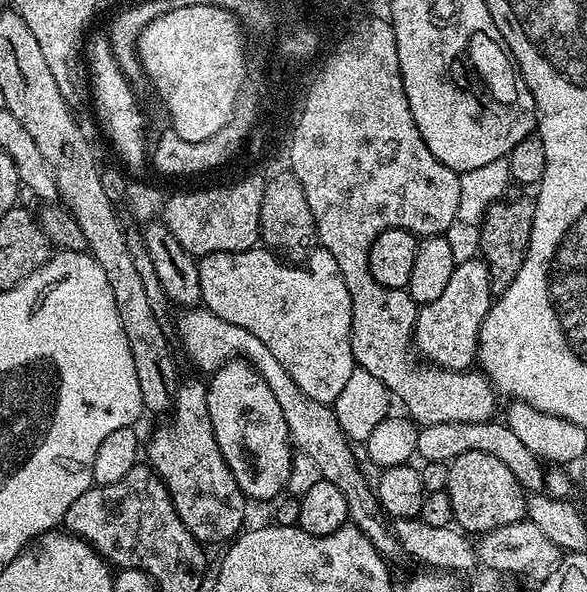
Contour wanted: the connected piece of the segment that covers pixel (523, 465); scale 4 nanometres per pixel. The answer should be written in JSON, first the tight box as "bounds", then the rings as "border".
{"bounds":[418,421,543,492],"border":[[[506,421],[446,422],[445,424],[424,426],[418,431],[418,453],[424,454],[424,459],[432,462],[449,464],[454,458],[470,450],[495,453],[497,460],[501,460],[501,464],[505,464],[505,468],[509,468],[517,476],[524,491],[537,492],[542,489],[543,470],[535,466],[537,457],[511,431]]]}

